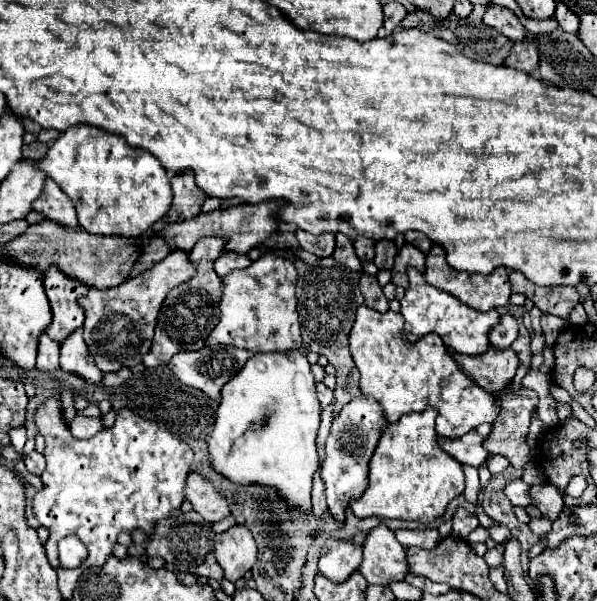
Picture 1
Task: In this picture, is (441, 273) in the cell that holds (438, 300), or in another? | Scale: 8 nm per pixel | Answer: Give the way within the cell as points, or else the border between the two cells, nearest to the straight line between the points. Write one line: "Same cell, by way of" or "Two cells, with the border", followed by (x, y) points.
Two cells, with the border (423, 272), (426, 281), (430, 285), (435, 285), (447, 291), (450, 295), (454, 295), (454, 297), (457, 297), (468, 307), (483, 312), (492, 310)

